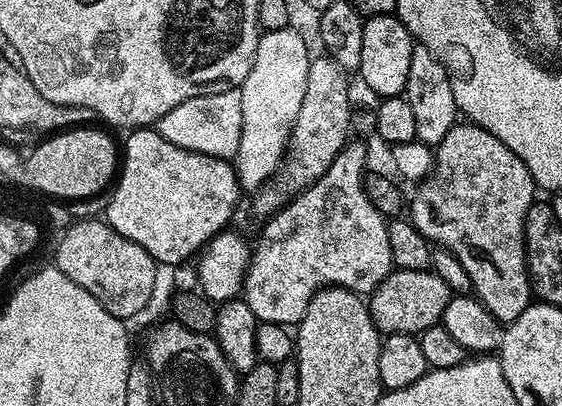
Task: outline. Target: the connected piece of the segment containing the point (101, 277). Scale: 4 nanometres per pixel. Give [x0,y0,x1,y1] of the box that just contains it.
[54,220,155,319]

